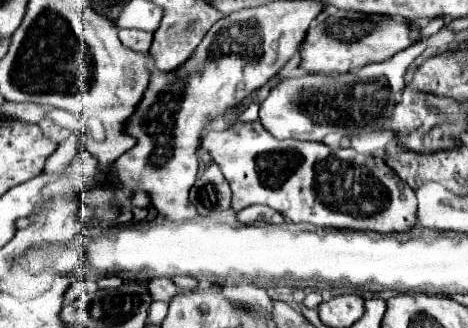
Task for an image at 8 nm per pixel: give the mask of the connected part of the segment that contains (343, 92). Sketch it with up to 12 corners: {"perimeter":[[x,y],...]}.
{"perimeter":[[444,27],[386,63],[272,87],[260,121],[276,139],[390,125],[408,65]]}

